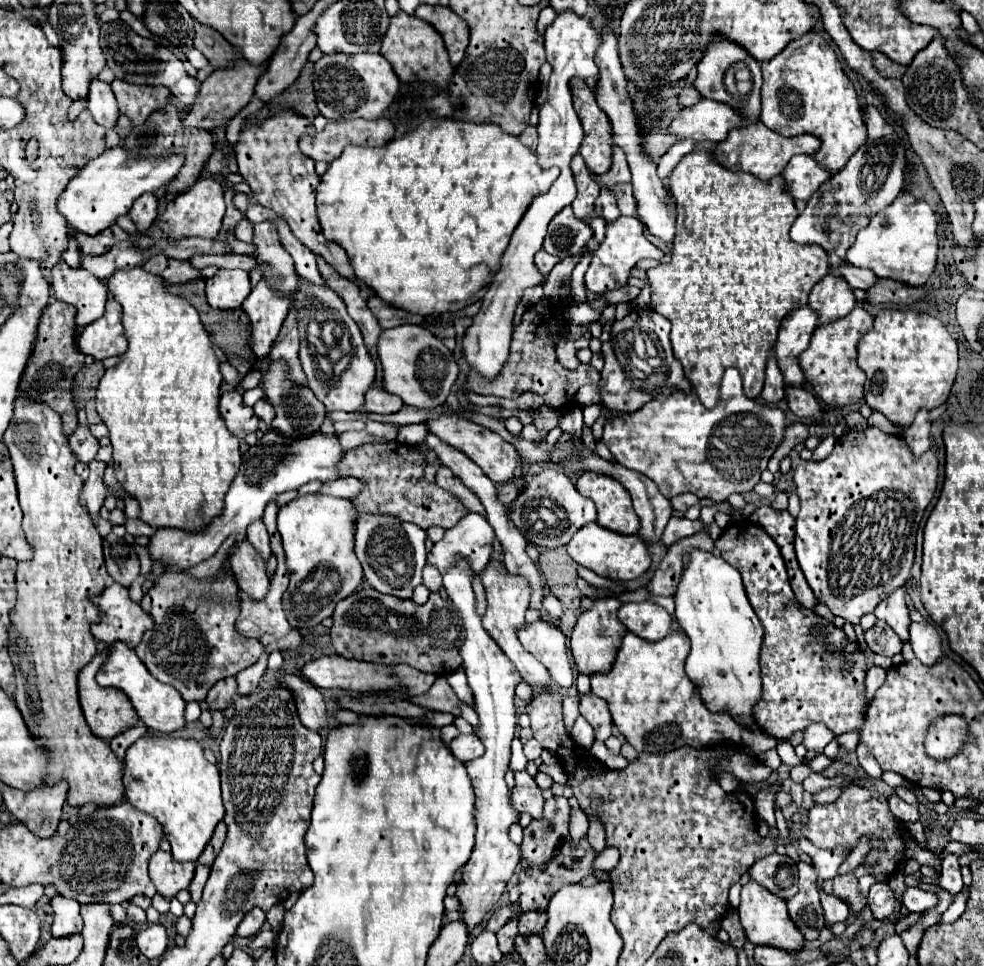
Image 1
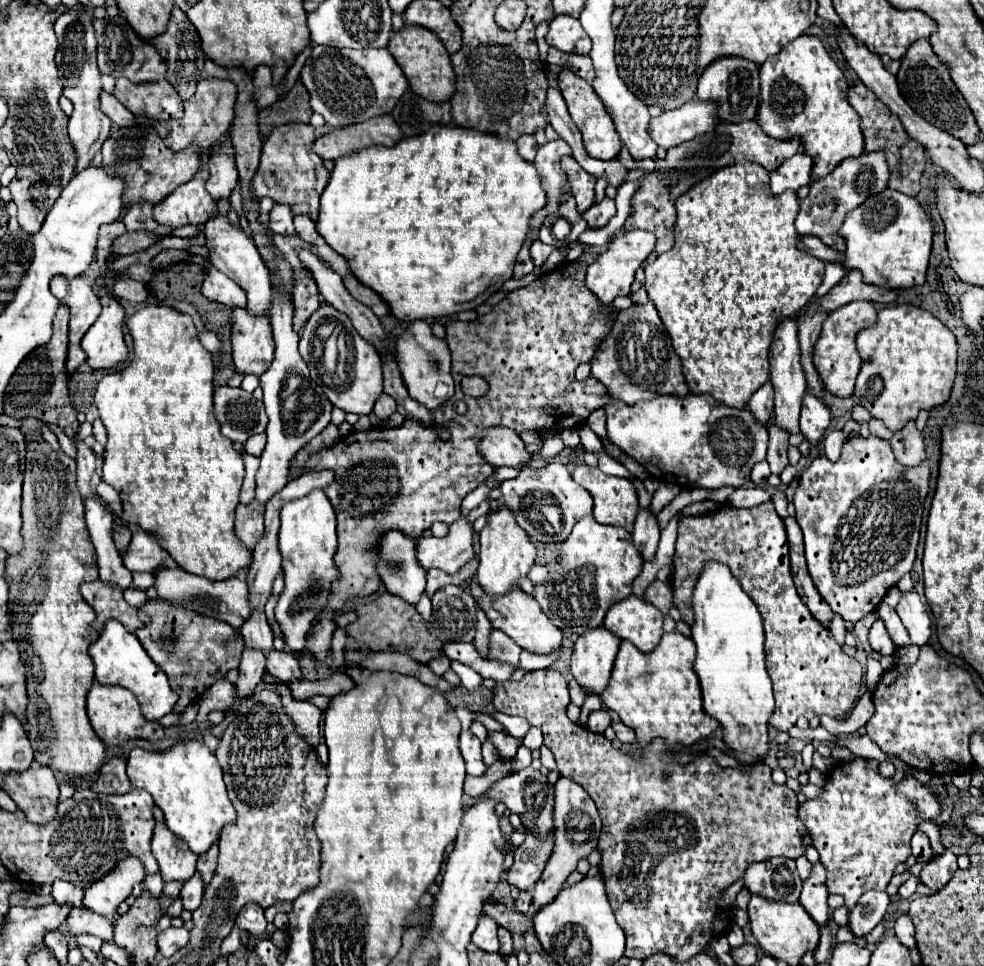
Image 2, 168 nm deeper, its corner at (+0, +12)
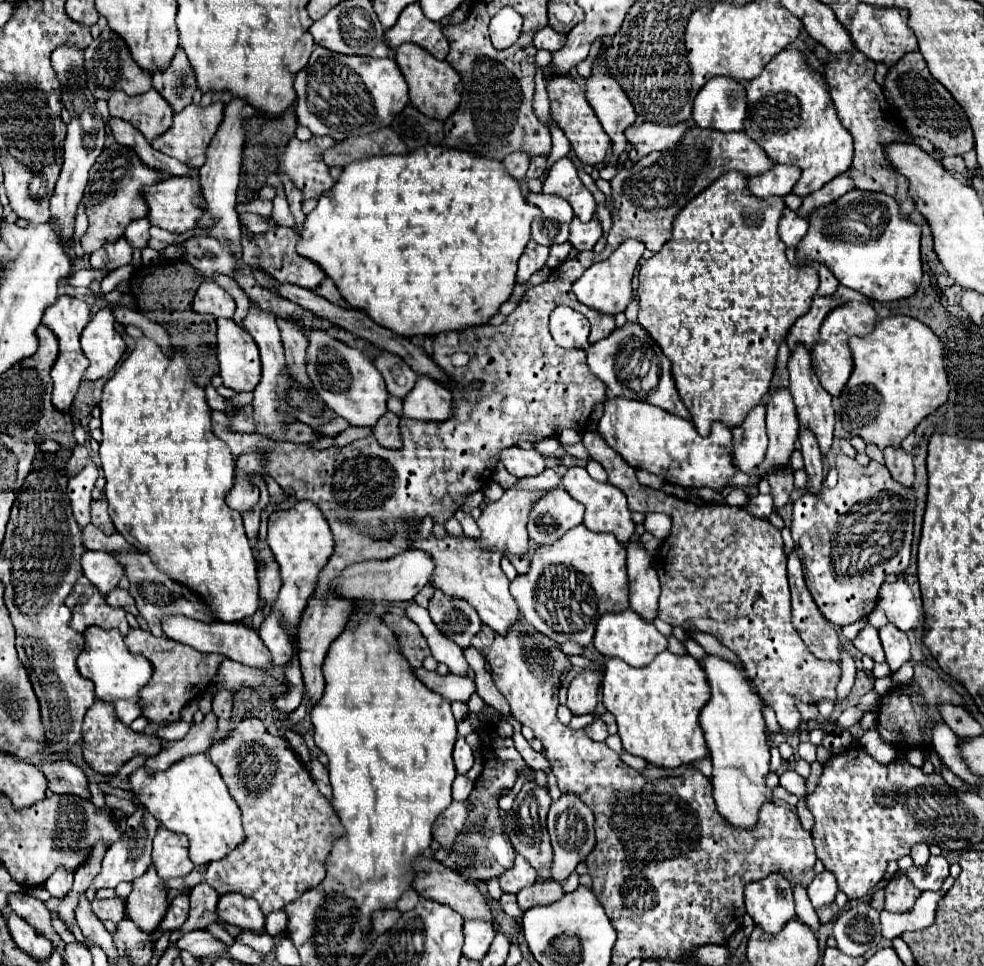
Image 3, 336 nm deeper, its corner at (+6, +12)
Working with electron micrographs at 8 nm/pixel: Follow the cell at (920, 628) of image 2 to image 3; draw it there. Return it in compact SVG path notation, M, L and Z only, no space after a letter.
M905 580L883 584L877 596L877 604L885 610L887 620L903 632L911 632L919 622L921 610L915 604L913 592Z

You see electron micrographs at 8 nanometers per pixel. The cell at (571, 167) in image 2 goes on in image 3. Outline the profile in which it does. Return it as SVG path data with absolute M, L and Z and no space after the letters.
M567 156L559 158L553 164L553 168L549 170L549 176L543 184L543 192L565 198L573 206L573 212L581 222L589 222L595 214L597 204L595 204L591 192L583 186L575 164Z

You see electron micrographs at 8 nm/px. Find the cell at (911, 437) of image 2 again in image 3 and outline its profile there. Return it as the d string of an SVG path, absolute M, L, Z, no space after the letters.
M887 446L883 450L885 454L885 464L893 478L905 486L911 486L915 480L915 468L913 468L913 454L905 452L901 446Z

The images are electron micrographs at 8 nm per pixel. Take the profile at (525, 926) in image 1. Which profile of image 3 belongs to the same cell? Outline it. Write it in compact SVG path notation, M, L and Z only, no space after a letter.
M571 792L561 794L559 800L555 800L549 808L549 816L547 816L547 830L551 836L551 844L553 844L553 864L551 864L551 874L549 878L553 882L563 882L579 862L583 862L587 858L587 854L593 850L595 846L595 816L589 810L589 806Z

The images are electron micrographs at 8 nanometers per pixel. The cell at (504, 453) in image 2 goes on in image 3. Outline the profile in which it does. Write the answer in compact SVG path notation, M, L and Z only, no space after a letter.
M517 446L503 448L499 454L499 460L513 476L519 476L519 478L537 476L547 466L543 456L537 450L523 450Z

